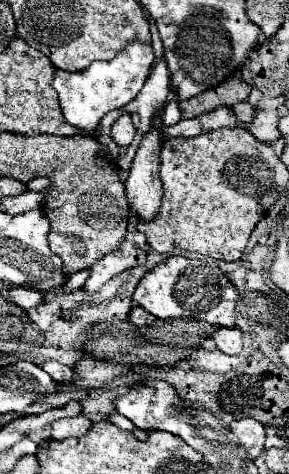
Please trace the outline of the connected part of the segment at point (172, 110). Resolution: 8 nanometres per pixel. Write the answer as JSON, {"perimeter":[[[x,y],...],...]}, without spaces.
{"perimeter":[[[171,95],[169,103],[165,105],[161,119],[163,119],[163,123],[165,123],[165,125],[175,125],[175,123],[181,119],[181,113],[179,113],[179,105],[177,105],[177,97],[175,97],[175,95]]]}

